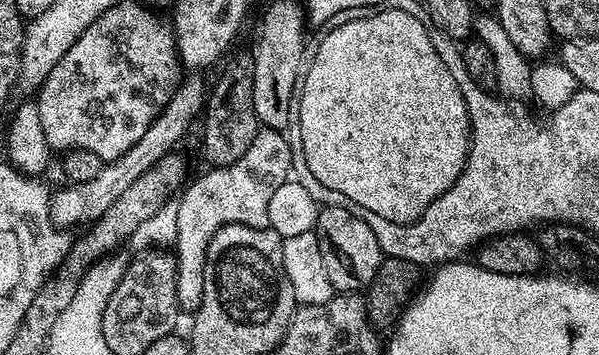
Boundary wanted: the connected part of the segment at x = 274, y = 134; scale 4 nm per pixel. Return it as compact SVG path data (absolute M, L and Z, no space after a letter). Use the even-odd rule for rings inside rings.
M258 128L255 139L235 163L210 168L198 181L190 180L180 194L177 231L177 309L195 311L201 306L205 278L205 252L211 239L225 225L246 225L252 229L268 226L267 207L271 195L291 177L290 138L280 129Z

